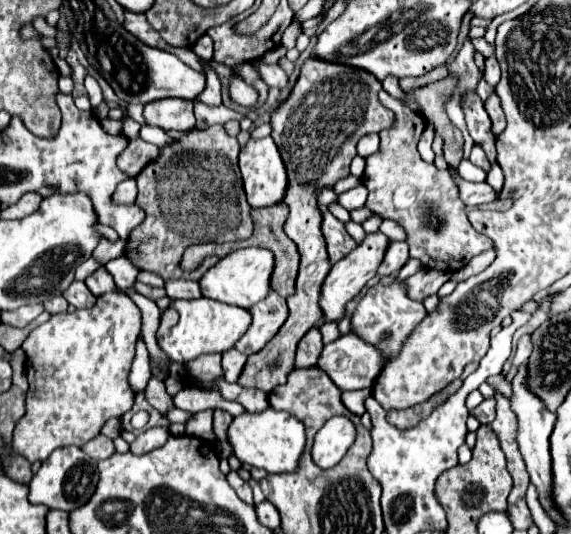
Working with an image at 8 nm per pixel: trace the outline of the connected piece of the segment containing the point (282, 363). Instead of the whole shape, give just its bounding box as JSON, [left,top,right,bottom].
[238,58,390,392]

